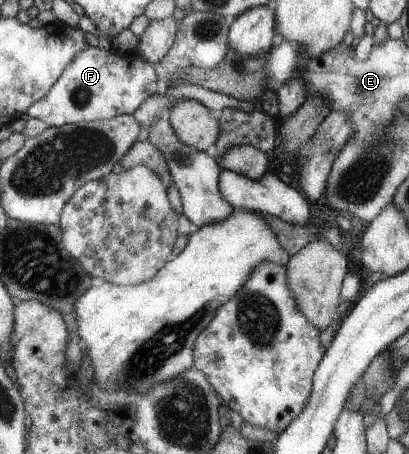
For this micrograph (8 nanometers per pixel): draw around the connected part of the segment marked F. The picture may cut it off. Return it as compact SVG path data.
M86 44L64 67L48 89L48 94L30 104L23 115L41 120L47 127L111 119L133 113L150 95L158 91L153 66L140 55L119 53L112 49L104 51Z

